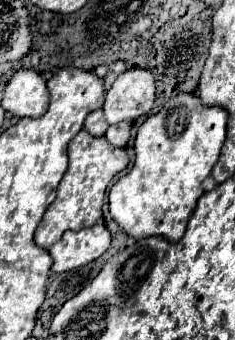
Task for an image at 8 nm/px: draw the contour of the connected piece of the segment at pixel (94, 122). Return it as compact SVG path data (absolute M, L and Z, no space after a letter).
M101 109L89 113L87 119L85 119L85 131L91 133L91 135L105 135L107 127L109 127L109 125L107 125L107 121L105 121Z

